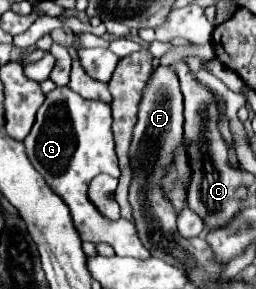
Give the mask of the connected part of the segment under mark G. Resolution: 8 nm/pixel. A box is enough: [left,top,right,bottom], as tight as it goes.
[23,86,151,260]

